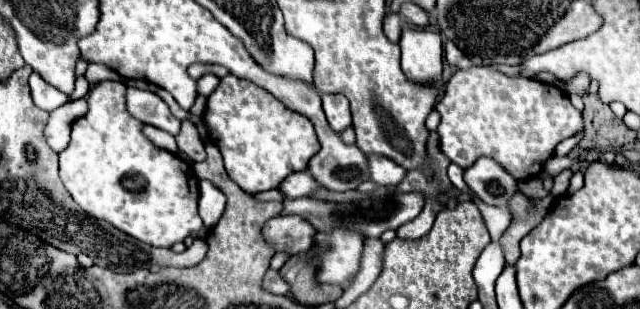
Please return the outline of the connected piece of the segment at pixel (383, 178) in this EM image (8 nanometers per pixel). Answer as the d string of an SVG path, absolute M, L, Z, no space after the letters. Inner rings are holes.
M369 155L369 169L371 179L383 187L397 187L401 179L405 179L407 175L407 169L403 169L399 163L383 155Z

